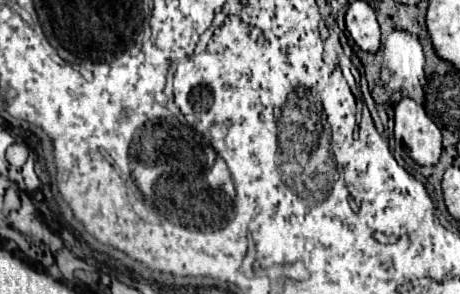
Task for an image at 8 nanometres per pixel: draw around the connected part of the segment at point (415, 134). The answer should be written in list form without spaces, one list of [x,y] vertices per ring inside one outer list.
[[[401,98],[395,106],[395,140],[401,140],[409,148],[409,156],[421,164],[431,166],[437,164],[441,156],[441,130],[431,122],[431,118],[425,114],[425,108],[417,104],[413,98]]]

